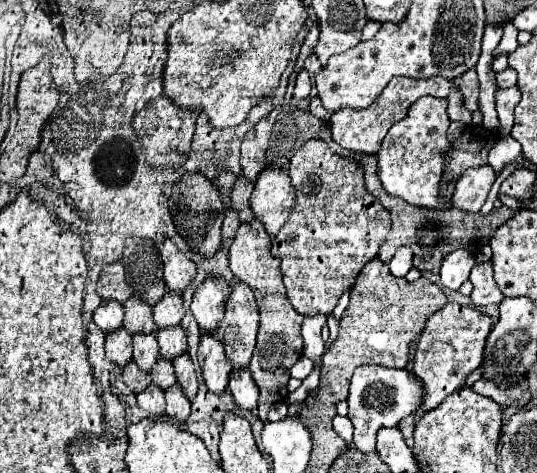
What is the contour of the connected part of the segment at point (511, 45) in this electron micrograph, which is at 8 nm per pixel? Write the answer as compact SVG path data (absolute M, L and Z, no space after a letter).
M511 23L503 25L503 37L501 37L499 45L495 47L493 57L501 55L501 53L507 53L507 55L509 55L509 53L513 53L517 47L519 47L519 41L517 41L517 29L515 29Z

